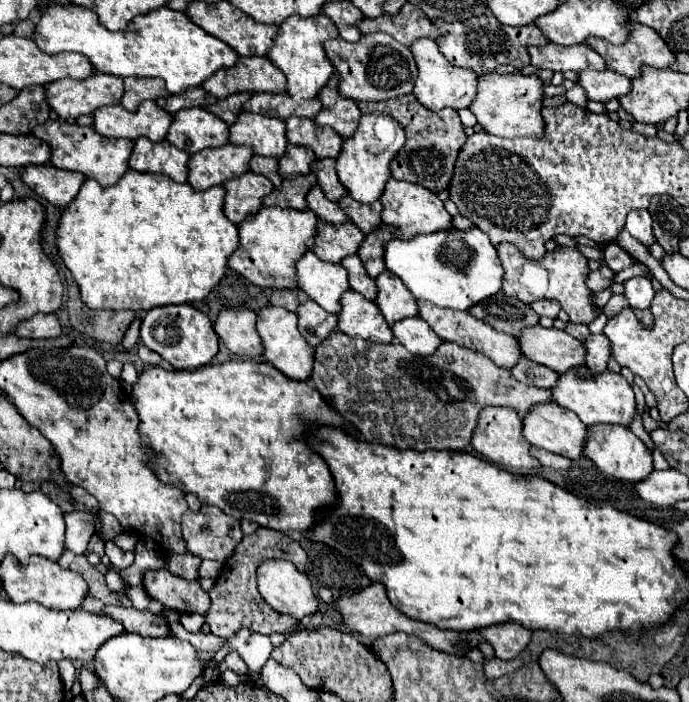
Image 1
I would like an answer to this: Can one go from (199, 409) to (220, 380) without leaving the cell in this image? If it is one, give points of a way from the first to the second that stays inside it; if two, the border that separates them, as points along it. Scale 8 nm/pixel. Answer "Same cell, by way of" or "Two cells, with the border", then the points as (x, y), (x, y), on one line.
Same cell, by way of (203, 408), (211, 388)

